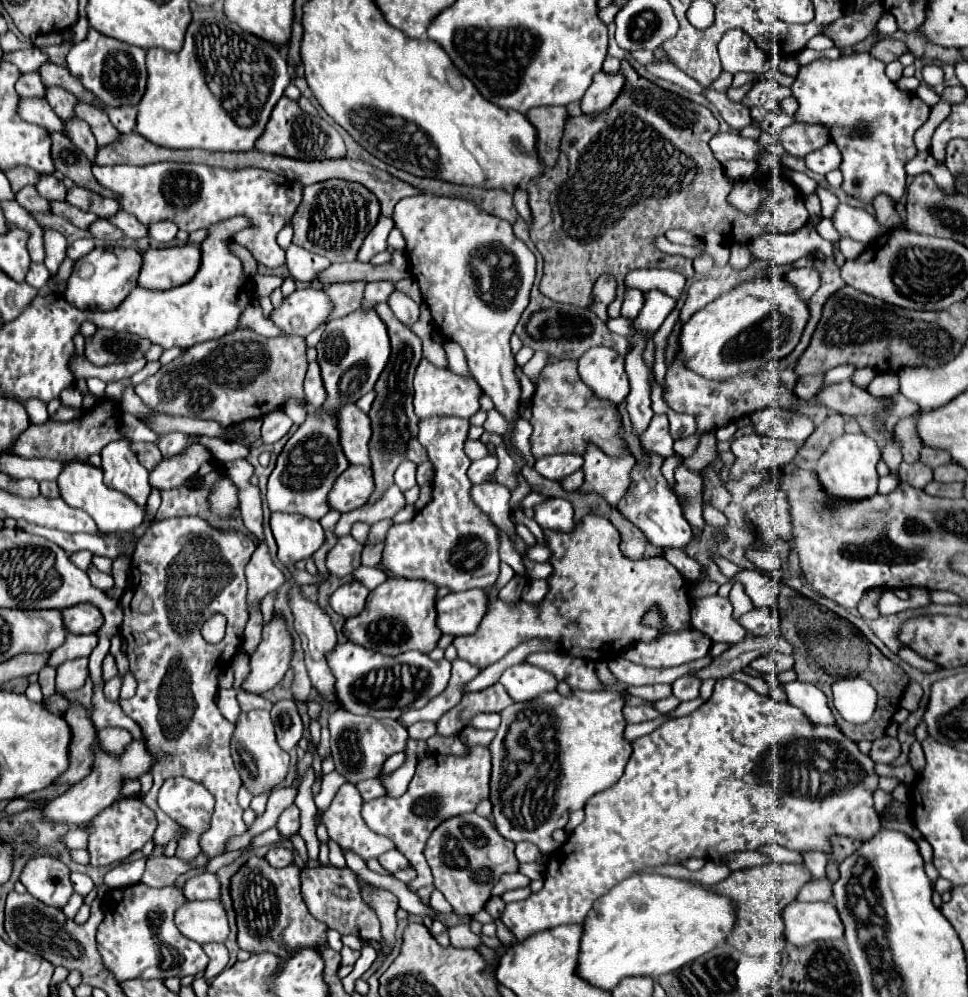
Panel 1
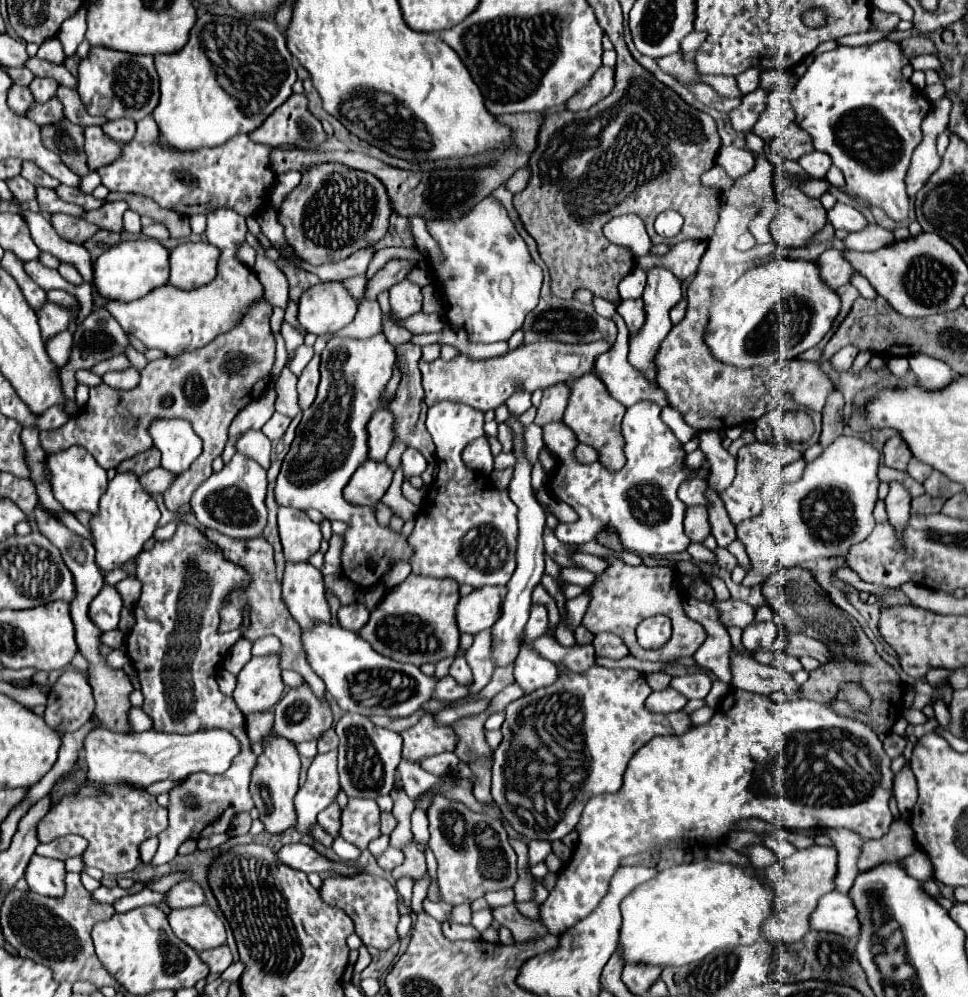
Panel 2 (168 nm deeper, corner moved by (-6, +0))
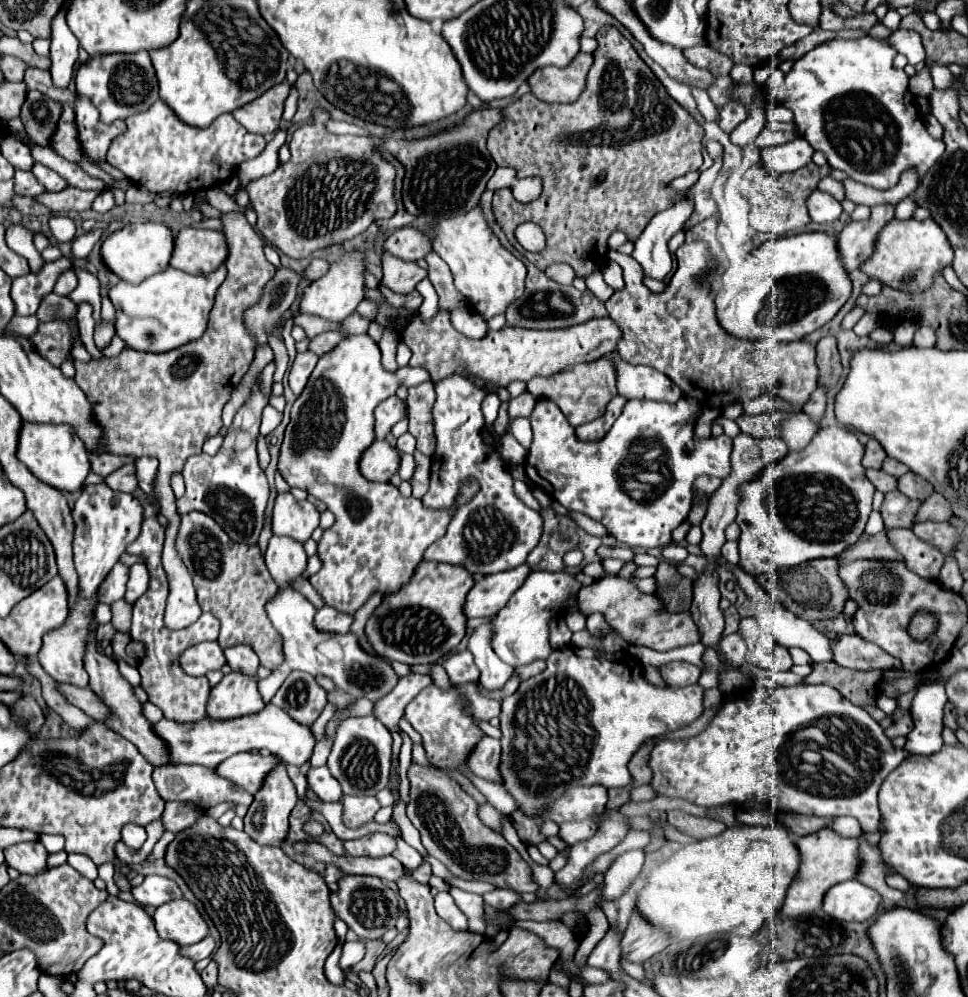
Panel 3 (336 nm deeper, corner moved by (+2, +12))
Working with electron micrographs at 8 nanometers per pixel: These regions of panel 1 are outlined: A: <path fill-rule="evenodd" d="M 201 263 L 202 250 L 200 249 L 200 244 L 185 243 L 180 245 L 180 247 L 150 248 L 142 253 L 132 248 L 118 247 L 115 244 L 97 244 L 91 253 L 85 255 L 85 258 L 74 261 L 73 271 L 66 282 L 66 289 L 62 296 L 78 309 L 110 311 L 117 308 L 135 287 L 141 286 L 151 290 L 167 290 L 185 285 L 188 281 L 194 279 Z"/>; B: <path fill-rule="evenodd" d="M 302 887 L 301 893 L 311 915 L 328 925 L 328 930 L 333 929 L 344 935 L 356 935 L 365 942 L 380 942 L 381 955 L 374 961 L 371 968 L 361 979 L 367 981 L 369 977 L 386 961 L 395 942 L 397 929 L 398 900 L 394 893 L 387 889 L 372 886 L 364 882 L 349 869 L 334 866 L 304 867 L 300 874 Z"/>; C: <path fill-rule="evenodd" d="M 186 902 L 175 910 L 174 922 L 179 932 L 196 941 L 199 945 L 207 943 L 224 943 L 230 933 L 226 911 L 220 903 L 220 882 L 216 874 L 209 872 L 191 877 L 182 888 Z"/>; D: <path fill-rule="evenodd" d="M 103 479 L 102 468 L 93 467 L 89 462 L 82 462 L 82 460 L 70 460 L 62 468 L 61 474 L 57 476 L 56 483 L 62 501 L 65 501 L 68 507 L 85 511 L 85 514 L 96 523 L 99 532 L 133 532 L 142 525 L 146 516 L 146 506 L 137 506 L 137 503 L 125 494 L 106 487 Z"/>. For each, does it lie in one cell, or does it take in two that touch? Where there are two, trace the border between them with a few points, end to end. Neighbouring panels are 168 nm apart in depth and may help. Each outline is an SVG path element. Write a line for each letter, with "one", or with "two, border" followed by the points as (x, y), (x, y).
A: two, border (142, 253), (140, 271), (137, 278), (138, 285)
B: two, border (362, 881), (361, 895), (376, 913), (380, 922), (382, 937), (380, 941)
C: two, border (218, 900), (198, 899), (186, 901)
D: one

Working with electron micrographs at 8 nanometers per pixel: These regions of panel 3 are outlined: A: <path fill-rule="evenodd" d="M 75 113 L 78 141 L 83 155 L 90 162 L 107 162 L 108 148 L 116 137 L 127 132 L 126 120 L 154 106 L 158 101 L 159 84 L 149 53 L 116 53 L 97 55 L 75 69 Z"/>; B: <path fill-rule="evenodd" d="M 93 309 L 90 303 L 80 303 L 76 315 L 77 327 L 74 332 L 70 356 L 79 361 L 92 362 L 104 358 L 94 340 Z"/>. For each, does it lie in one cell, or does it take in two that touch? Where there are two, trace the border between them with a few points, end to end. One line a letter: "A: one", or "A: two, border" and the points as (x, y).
A: two, border (76, 94), (82, 94), (92, 102), (103, 122), (125, 120)
B: two, border (76, 329), (79, 338), (92, 359)

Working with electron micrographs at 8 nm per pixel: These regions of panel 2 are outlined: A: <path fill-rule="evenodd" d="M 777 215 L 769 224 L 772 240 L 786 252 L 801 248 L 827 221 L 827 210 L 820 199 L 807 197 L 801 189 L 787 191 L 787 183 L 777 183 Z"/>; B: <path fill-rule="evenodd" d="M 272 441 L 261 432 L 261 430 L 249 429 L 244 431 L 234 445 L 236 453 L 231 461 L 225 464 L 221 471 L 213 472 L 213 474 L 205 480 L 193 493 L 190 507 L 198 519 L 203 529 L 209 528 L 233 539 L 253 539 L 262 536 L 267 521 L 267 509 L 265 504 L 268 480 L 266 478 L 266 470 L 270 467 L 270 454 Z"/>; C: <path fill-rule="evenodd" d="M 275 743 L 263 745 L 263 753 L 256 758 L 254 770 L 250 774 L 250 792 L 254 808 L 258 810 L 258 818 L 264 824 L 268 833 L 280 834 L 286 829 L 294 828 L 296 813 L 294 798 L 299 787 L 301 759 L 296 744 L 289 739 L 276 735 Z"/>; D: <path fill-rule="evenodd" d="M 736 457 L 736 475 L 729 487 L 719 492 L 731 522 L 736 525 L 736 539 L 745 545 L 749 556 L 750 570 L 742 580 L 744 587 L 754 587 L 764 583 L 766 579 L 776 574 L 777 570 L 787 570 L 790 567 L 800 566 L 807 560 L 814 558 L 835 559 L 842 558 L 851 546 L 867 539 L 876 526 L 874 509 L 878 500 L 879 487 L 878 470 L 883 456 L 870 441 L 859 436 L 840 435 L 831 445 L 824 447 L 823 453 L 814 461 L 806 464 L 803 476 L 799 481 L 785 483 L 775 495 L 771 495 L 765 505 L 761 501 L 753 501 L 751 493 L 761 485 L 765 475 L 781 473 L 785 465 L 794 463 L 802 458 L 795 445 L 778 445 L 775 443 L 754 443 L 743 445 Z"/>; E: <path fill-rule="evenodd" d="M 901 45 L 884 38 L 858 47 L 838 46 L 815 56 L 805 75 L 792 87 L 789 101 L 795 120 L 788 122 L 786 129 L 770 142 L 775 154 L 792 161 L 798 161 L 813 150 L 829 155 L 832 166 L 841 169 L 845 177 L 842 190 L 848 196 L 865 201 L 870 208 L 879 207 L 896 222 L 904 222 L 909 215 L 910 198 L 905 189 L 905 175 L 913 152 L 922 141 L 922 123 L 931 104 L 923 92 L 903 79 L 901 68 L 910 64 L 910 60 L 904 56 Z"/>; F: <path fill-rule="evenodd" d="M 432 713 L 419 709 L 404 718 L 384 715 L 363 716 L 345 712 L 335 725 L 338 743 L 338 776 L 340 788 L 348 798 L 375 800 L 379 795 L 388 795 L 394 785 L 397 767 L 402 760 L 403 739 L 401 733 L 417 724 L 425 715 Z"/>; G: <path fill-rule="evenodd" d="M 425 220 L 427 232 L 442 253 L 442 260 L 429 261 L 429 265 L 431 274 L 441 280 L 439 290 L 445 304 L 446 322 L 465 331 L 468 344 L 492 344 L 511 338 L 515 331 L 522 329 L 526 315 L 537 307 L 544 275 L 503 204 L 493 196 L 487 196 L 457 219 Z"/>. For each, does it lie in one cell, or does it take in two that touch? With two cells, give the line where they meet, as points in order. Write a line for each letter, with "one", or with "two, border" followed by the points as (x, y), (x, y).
A: one
B: two, border (236, 452), (240, 452), (253, 459), (266, 469)
C: one
D: two, border (762, 505), (758, 513), (743, 519), (737, 526)
E: two, border (794, 121), (810, 136), (811, 144), (815, 149)
F: two, border (367, 716), (376, 726), (387, 727), (400, 734)
G: one

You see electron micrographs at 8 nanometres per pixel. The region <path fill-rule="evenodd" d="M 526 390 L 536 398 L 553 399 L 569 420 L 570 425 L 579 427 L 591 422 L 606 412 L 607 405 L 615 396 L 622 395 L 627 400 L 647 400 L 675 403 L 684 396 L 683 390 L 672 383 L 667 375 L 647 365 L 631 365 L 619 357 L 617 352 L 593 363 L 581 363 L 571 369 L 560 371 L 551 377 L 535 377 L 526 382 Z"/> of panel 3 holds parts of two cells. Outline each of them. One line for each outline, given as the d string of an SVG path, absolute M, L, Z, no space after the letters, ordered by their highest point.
M613 352L610 358L614 360L616 370L616 387L618 395L622 395L627 400L647 400L662 403L675 403L684 396L683 390L672 383L667 375L652 369L647 365L631 365L619 357L617 352Z
M608 355L593 361L593 363L575 365L571 369L551 375L551 377L535 377L526 382L526 390L533 397L553 399L563 412L563 415L565 415L565 418L569 420L570 425L575 428L579 427L581 424L603 416L609 401L617 396L614 360Z

